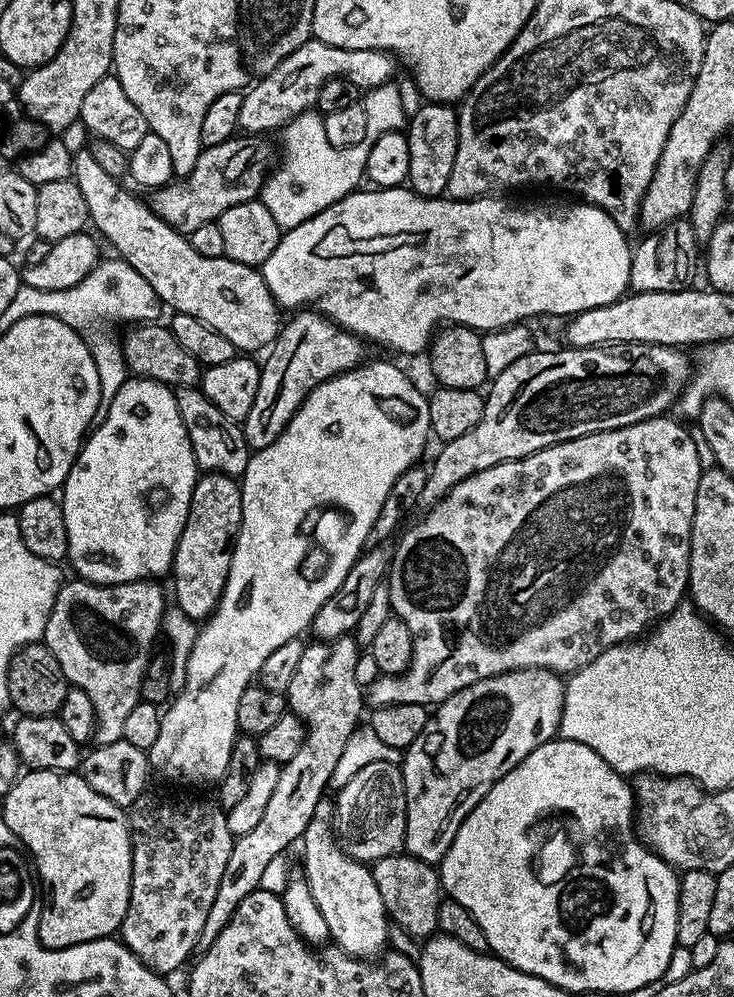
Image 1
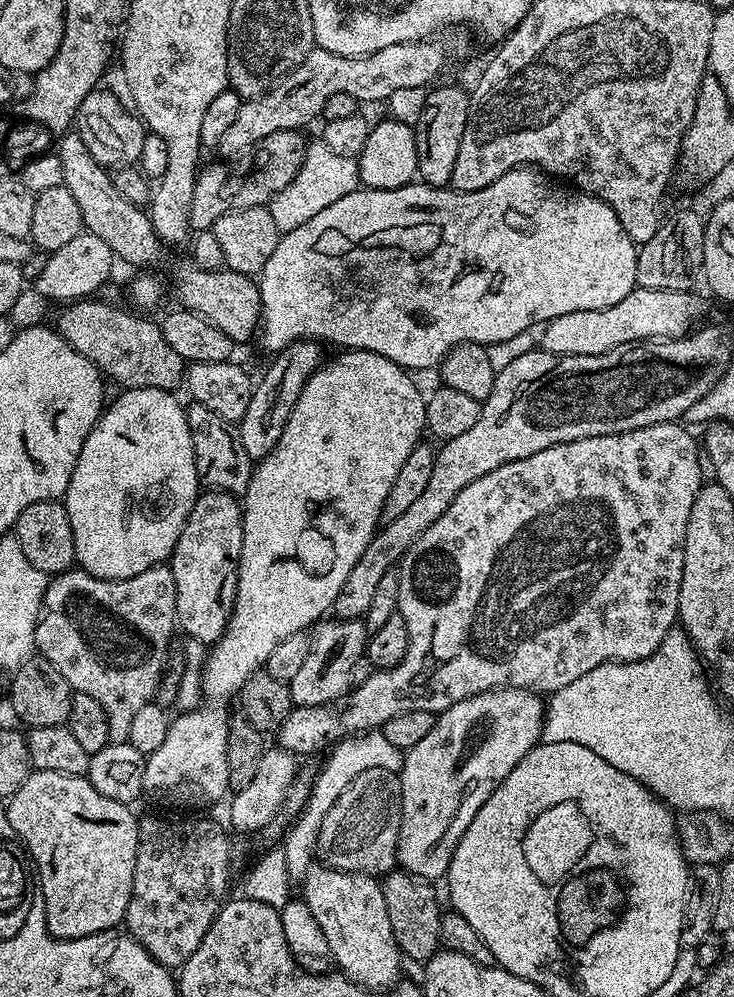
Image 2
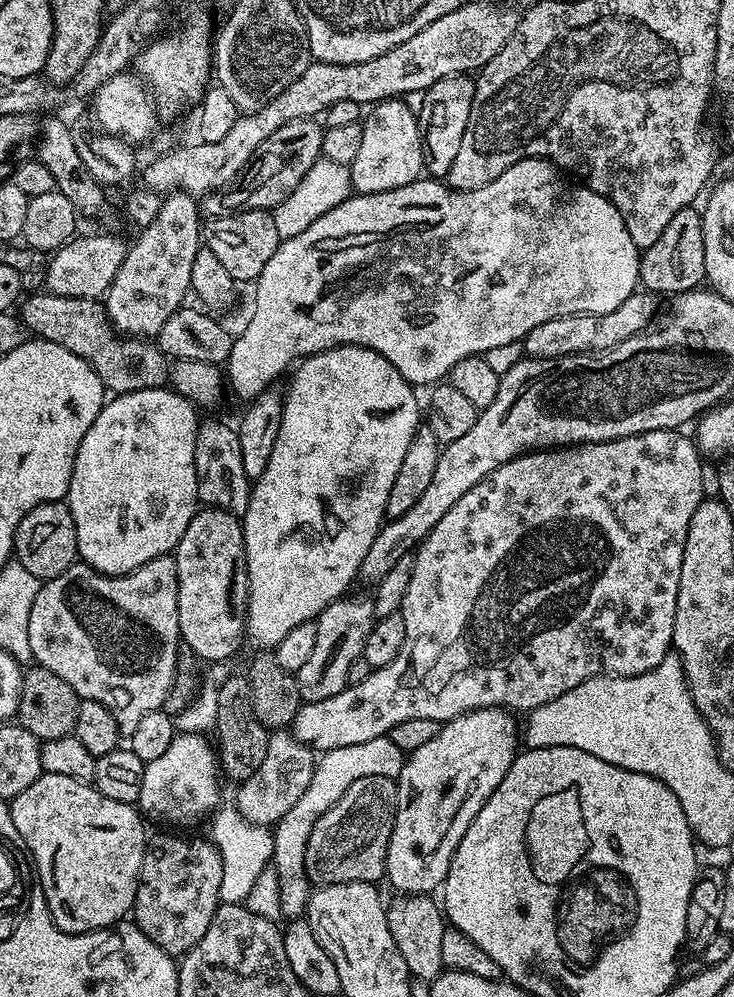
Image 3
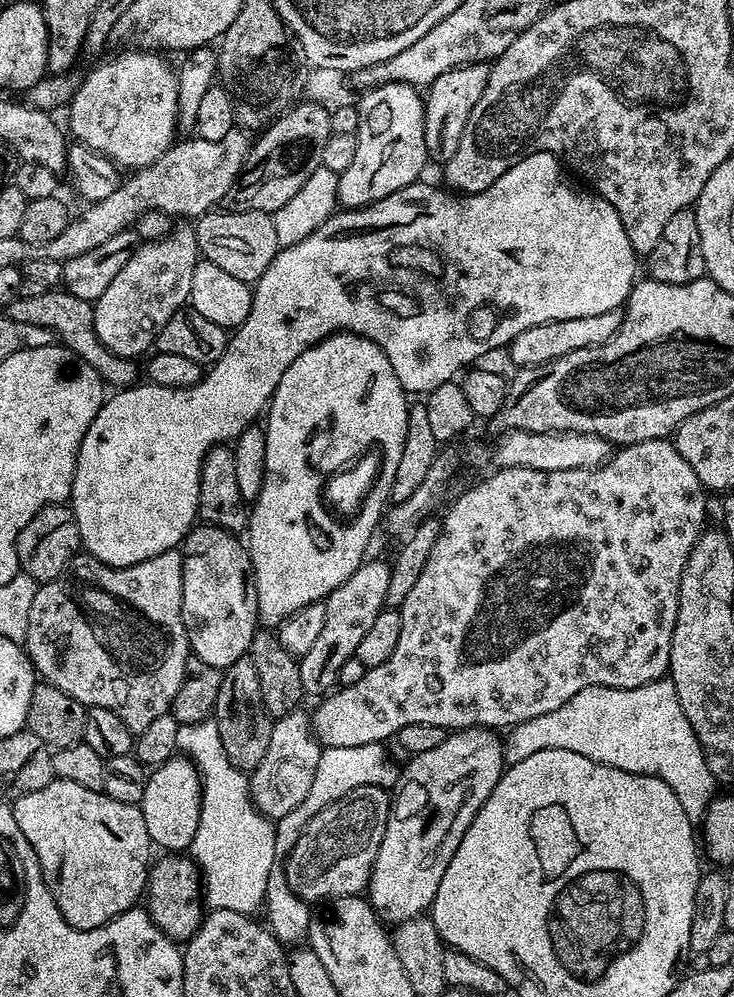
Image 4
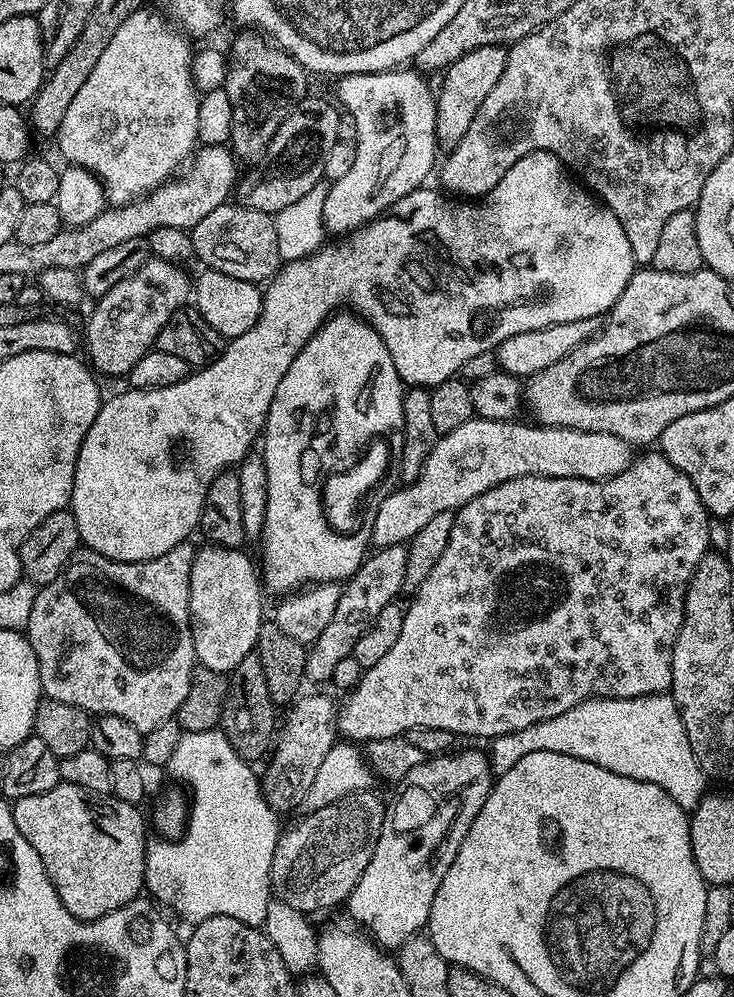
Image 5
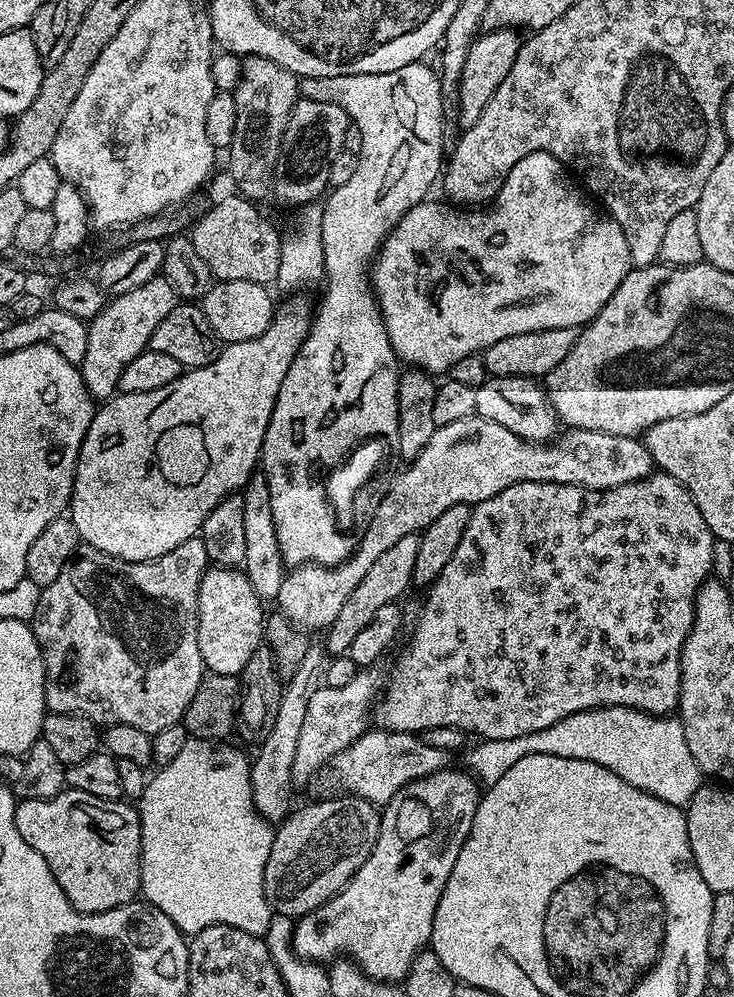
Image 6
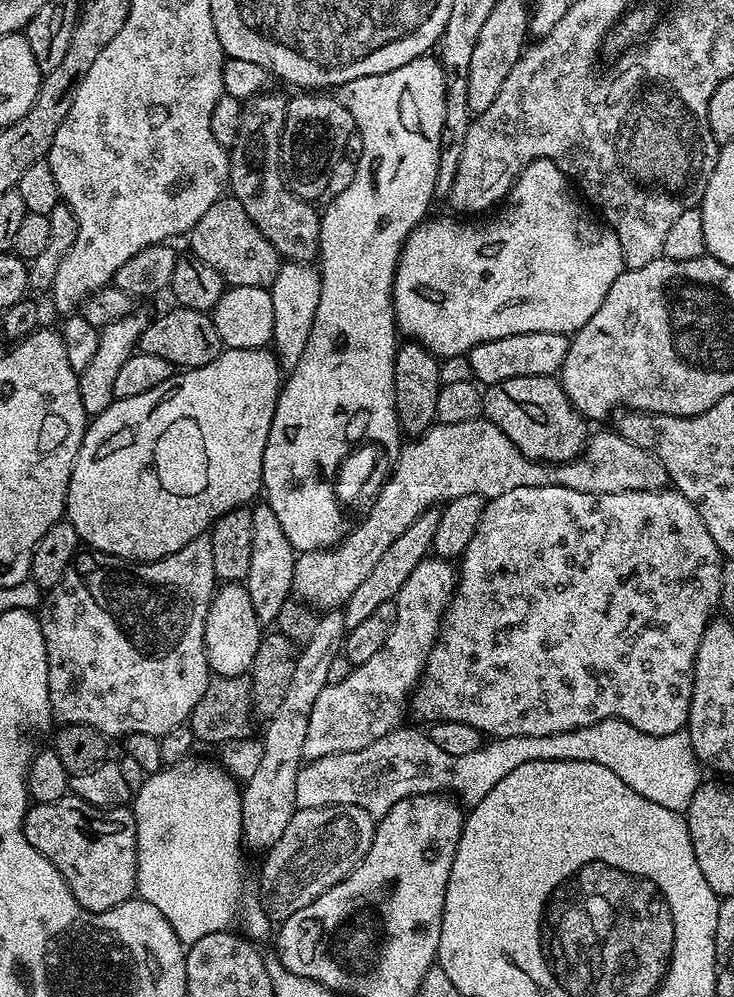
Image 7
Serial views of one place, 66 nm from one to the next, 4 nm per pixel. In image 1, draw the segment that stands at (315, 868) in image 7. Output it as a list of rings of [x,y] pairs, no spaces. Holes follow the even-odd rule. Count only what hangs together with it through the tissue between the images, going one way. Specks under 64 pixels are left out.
[[[370,762],[370,766],[362,766],[346,786],[338,789],[334,796],[334,807],[332,809],[332,830],[336,833],[336,842],[340,845],[347,856],[360,861],[361,864],[371,865],[373,862],[386,858],[387,856],[397,855],[403,849],[404,835],[406,834],[406,782],[404,781],[404,769],[400,764],[391,764],[390,762]]]

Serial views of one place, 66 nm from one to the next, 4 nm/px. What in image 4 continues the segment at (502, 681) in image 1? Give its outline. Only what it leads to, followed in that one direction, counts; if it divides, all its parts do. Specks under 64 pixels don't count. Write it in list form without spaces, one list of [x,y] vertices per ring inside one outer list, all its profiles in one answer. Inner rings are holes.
[[[491,728],[453,731],[434,750],[415,753],[409,760],[412,761],[403,765],[400,783],[394,789],[392,813],[366,889],[366,899],[376,915],[392,926],[431,909],[438,882],[442,882],[462,834],[466,834],[470,822],[490,798],[506,767],[501,737]]]

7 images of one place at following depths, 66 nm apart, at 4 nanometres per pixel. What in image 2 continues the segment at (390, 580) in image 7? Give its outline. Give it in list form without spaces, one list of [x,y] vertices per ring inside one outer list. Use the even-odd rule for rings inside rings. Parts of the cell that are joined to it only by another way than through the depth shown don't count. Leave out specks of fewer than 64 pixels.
[[[321,619],[311,629],[310,650],[306,654],[303,665],[298,669],[298,674],[294,674],[290,682],[293,705],[331,704],[347,696],[353,687],[350,666],[354,666],[354,662],[358,662],[358,658],[365,655],[369,635],[363,619]]]

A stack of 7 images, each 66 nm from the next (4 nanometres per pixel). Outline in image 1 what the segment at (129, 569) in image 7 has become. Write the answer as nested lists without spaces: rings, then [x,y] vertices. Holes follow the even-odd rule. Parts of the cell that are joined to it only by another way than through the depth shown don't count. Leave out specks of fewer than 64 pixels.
[[[72,578],[69,584],[68,581],[61,583],[60,592],[50,610],[42,643],[57,658],[69,685],[90,694],[96,715],[94,740],[97,745],[124,739],[122,729],[126,718],[141,699],[142,682],[149,673],[150,661],[153,659],[152,647],[156,644],[156,636],[158,640],[161,635],[166,611],[164,592],[156,584],[159,583],[155,579],[125,584],[92,584],[89,580]]]

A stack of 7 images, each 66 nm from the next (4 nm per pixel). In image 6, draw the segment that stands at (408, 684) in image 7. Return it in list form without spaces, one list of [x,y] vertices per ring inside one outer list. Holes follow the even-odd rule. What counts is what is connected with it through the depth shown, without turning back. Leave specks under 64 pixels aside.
[[[373,666],[357,671],[356,677],[346,686],[329,688],[321,686],[314,694],[310,694],[310,706],[306,706],[306,718],[302,722],[302,731],[298,734],[298,747],[294,750],[294,766],[292,767],[293,785],[308,784],[316,776],[320,767],[327,765],[339,752],[350,745],[370,728],[370,717],[374,712],[374,705],[381,695],[386,683],[385,677],[380,677],[379,667]]]

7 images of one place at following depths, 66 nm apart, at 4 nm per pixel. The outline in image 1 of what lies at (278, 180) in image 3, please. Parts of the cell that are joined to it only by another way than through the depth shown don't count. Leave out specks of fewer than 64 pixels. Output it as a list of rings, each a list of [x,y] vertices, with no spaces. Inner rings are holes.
[[[237,134],[226,142],[218,142],[218,146],[210,146],[201,152],[198,163],[194,165],[194,170],[183,178],[175,182],[165,184],[151,193],[150,207],[158,214],[171,228],[185,234],[198,230],[200,226],[219,221],[220,215],[230,206],[238,206],[238,202],[255,200],[260,195],[266,179],[266,173],[274,164],[274,148],[267,144],[267,139],[261,138],[256,134]]]

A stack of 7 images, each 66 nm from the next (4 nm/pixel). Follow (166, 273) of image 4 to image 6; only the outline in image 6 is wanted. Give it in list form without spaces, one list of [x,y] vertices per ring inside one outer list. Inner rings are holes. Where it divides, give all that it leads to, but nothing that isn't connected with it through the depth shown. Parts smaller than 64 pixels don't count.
[[[163,275],[155,276],[150,282],[121,296],[112,296],[105,303],[101,312],[88,324],[86,358],[82,358],[78,365],[82,382],[93,401],[107,402],[117,395],[122,370],[126,370],[126,366],[130,366],[130,362],[144,352],[150,342],[150,334],[154,334],[158,322],[162,322],[162,318],[174,310],[176,303],[176,292]]]

